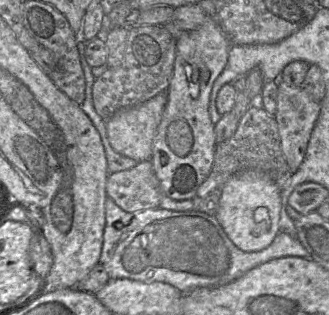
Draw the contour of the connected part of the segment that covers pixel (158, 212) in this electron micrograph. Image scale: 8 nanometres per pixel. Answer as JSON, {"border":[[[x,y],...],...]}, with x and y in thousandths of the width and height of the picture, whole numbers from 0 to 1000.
{"border":[[[328,622],[319,638],[319,724],[301,835],[316,844],[337,889],[383,883],[441,898],[498,895],[553,930],[571,930],[608,911],[693,902],[793,838],[884,813],[942,819],[939,800],[915,768],[872,740],[848,737],[830,768],[793,797],[745,800],[693,756],[657,686],[599,667],[529,670],[489,660],[392,676]]]}

